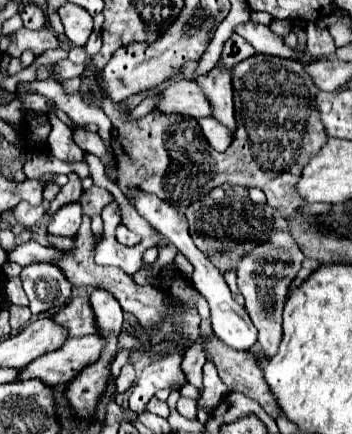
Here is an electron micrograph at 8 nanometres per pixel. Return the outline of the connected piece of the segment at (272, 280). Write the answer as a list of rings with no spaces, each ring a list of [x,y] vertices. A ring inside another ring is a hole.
[[[274,232],[268,236],[268,240],[254,248],[250,254],[246,254],[238,266],[238,288],[246,300],[246,310],[258,328],[258,344],[262,346],[262,352],[268,360],[272,360],[278,352],[278,346],[282,342],[282,308],[284,298],[288,296],[288,286],[294,282],[296,274],[302,268],[304,254],[294,242],[294,238],[286,232]],[[268,246],[290,246],[292,250],[268,250]]]

